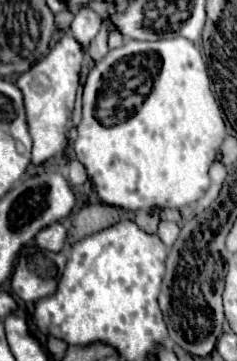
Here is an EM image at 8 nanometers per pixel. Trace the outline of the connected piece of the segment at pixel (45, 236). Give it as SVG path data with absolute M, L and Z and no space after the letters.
M51 224L37 234L37 244L43 246L43 250L51 250L51 252L61 252L65 240L67 240L67 232L61 224Z

